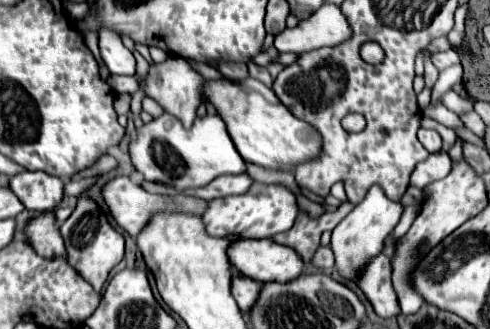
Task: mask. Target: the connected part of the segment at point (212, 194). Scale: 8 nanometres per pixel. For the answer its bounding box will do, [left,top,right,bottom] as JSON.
[188,173,254,201]

